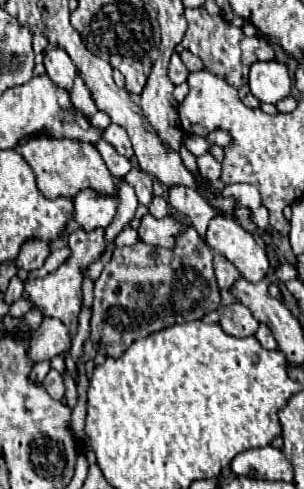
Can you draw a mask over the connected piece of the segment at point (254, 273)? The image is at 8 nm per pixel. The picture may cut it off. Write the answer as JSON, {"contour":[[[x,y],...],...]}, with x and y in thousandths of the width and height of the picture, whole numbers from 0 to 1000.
{"contour":[[[697,446],[678,474],[678,499],[704,515],[743,524],[822,577],[855,577],[888,548],[882,515],[763,446]]]}

